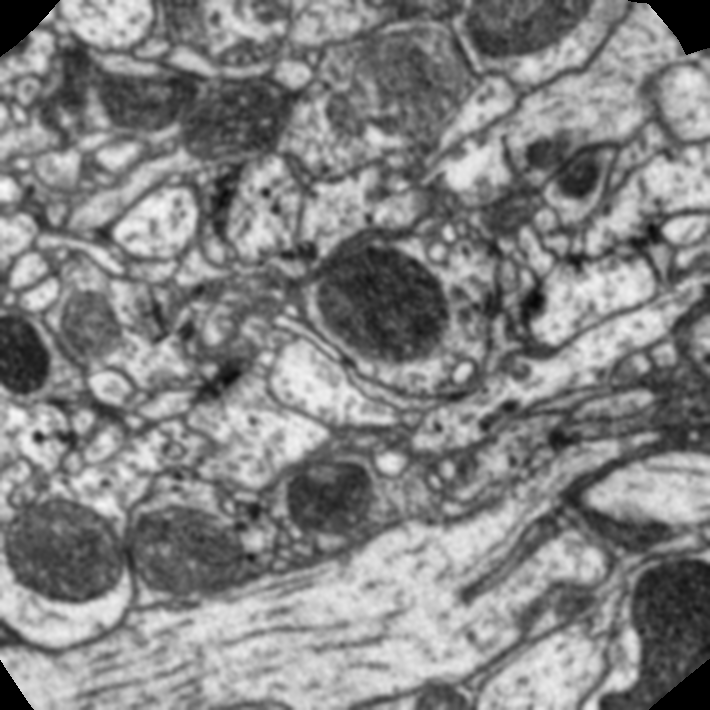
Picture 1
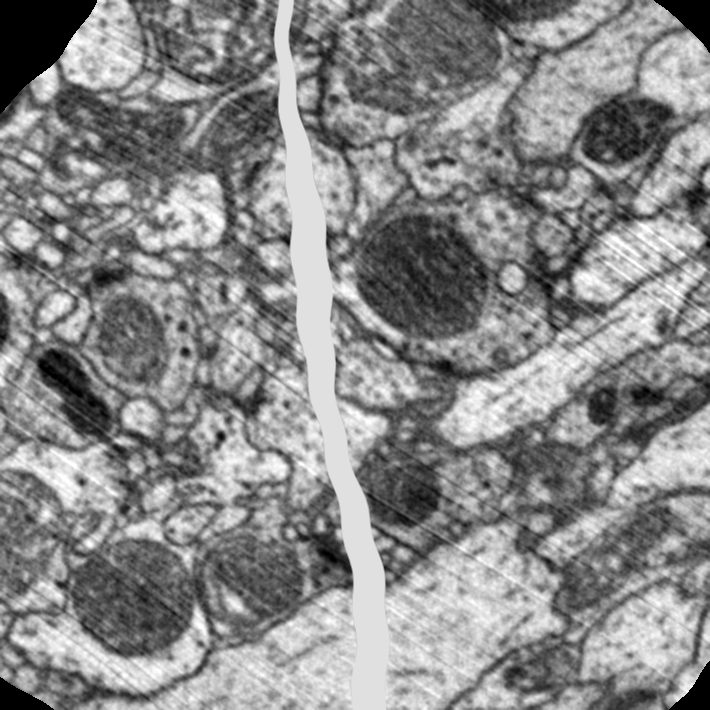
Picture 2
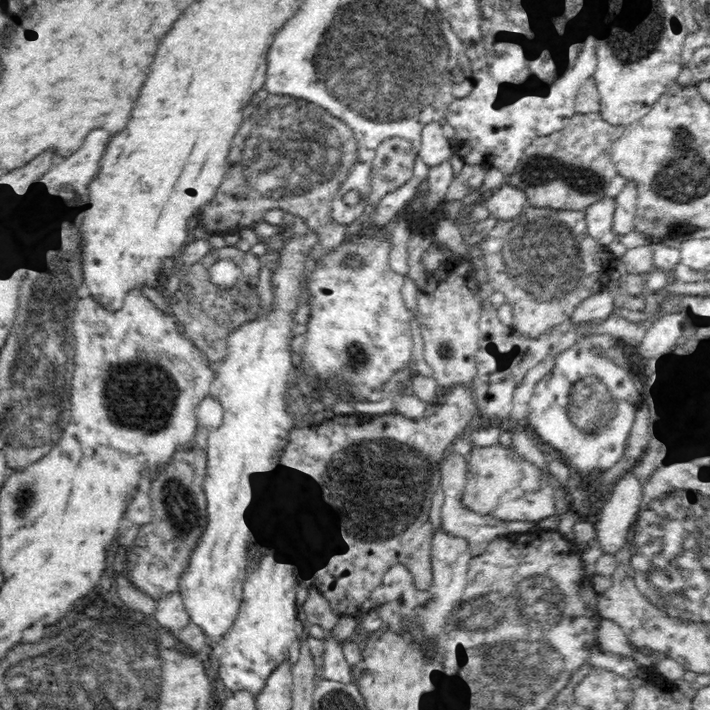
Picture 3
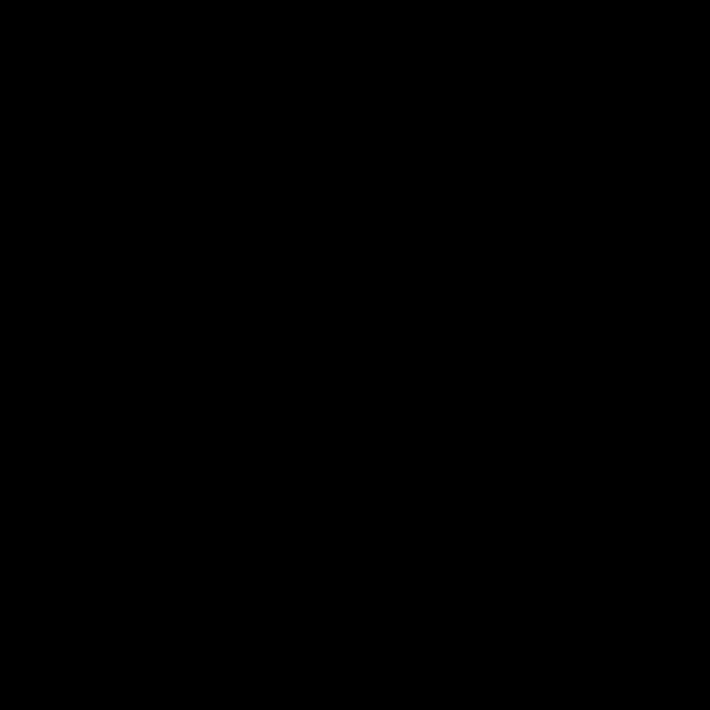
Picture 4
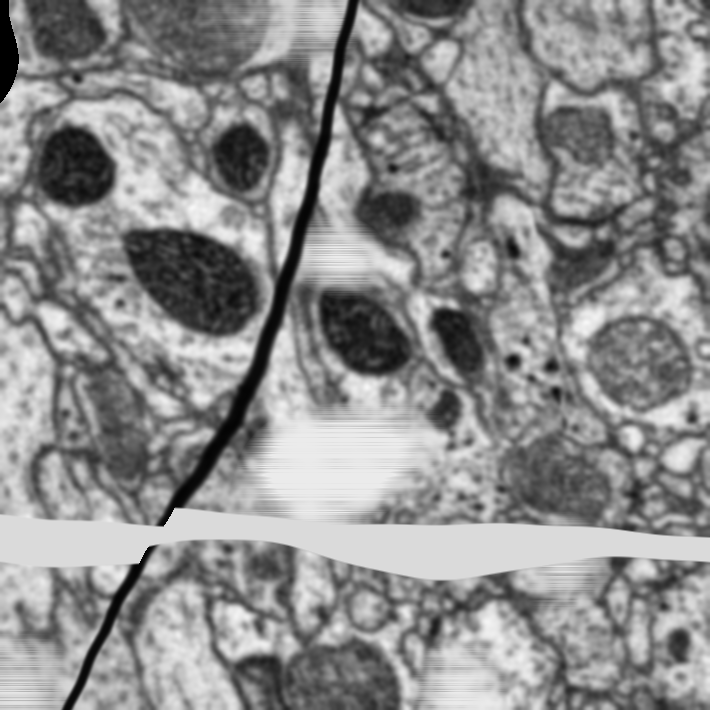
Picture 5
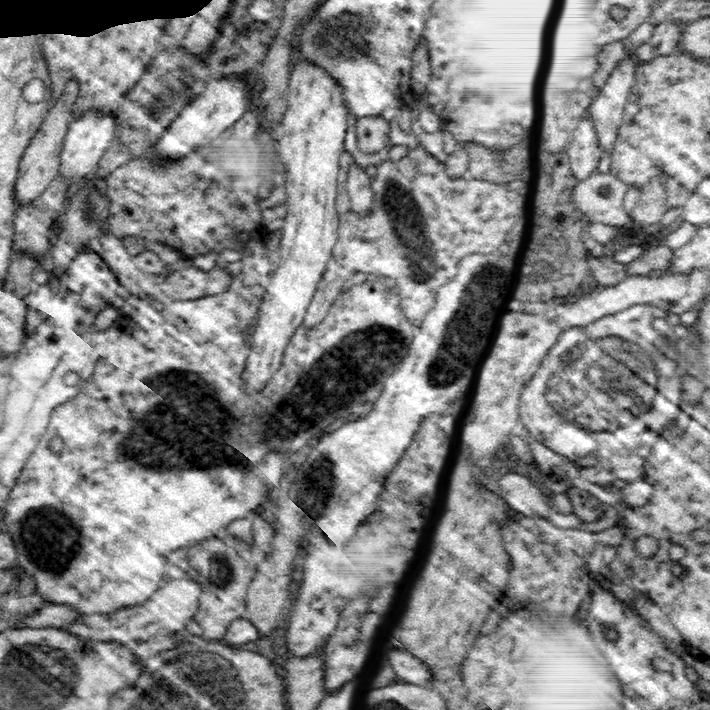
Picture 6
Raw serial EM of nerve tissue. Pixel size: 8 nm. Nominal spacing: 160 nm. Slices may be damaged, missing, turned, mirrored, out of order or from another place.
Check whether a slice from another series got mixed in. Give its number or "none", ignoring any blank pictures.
none

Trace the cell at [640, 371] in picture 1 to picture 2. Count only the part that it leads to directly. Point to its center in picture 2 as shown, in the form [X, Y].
[692, 318]

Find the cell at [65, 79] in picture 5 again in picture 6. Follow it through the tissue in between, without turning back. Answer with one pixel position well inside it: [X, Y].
[175, 604]

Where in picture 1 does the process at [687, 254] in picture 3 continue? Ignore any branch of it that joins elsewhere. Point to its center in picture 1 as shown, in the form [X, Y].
[0, 188]

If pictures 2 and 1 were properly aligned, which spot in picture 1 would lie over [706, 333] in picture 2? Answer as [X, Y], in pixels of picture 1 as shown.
[631, 386]

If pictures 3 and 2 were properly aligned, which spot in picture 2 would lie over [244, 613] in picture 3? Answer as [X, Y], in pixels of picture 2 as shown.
[624, 283]

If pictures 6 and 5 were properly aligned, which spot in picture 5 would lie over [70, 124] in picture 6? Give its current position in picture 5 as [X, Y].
[100, 607]

